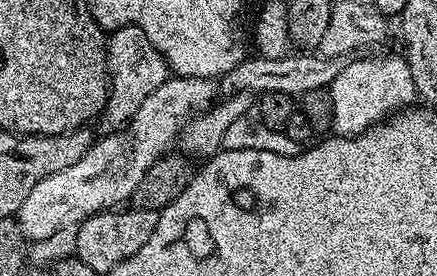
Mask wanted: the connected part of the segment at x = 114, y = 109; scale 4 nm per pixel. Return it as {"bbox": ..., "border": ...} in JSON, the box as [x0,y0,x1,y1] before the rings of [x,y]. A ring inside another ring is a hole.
{"bbox":[100,24,172,133],"border":[[[125,24],[109,33],[106,41],[106,66],[110,81],[110,95],[106,97],[106,104],[102,107],[100,117],[103,133],[116,132],[125,128],[130,123],[132,114],[140,110],[144,98],[148,98],[148,94],[152,94],[156,86],[164,86],[164,82],[172,75],[160,50],[156,50],[156,46],[148,42],[148,34],[144,34],[144,30],[140,30],[140,26],[135,24]]]}

